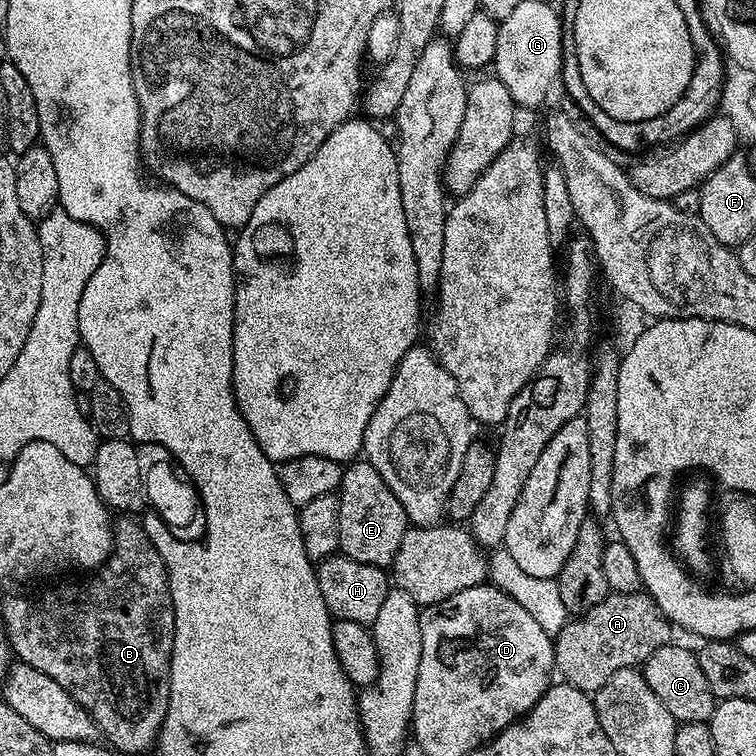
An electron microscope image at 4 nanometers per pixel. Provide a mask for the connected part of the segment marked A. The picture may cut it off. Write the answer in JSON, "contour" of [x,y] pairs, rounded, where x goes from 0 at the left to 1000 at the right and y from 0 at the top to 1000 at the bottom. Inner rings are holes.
{"contour":[[[812,783],[779,810],[753,819],[746,832],[734,837],[730,853],[735,872],[733,884],[745,903],[786,918],[802,907],[817,886],[851,880],[852,873],[870,860],[870,854],[890,845],[889,836],[890,827],[870,807],[856,783]]]}

